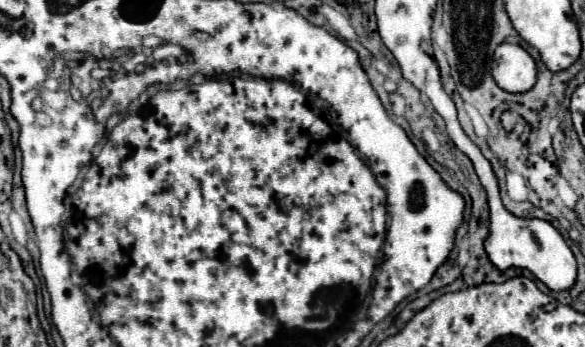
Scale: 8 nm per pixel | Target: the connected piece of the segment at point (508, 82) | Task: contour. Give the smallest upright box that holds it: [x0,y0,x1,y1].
[493,43,537,93]

